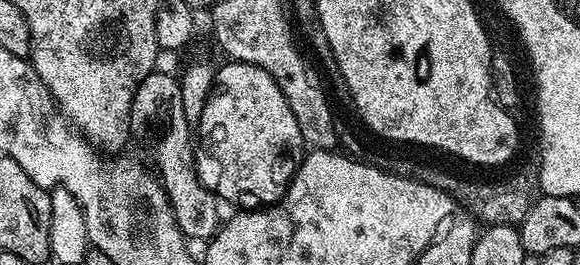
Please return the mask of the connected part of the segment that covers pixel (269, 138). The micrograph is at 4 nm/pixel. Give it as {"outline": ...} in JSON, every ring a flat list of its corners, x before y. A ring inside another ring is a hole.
{"outline":[[243,61,225,64,217,66,213,89,196,126,210,140,218,160,217,196,242,211,277,205,304,156,296,115,268,71]]}

